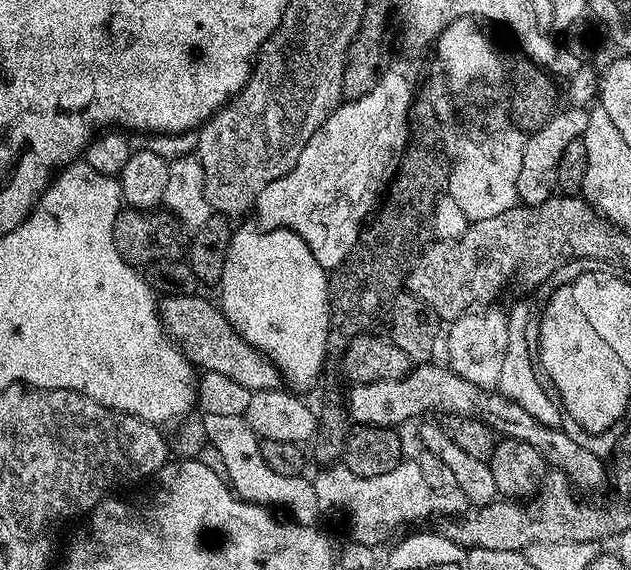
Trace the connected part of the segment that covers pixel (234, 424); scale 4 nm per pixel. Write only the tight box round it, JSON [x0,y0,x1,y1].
[201,414,322,524]

